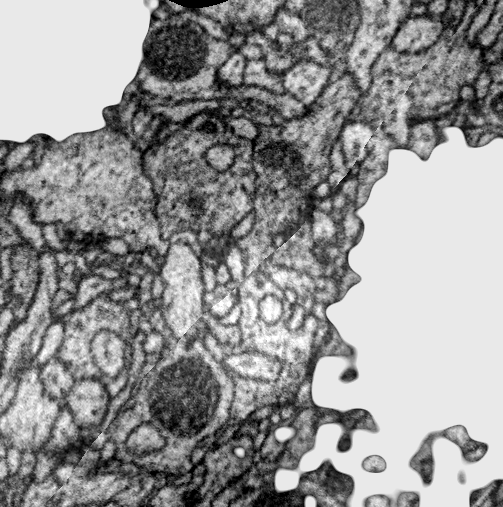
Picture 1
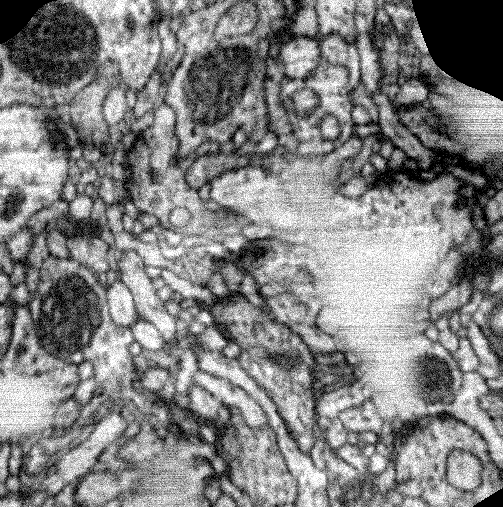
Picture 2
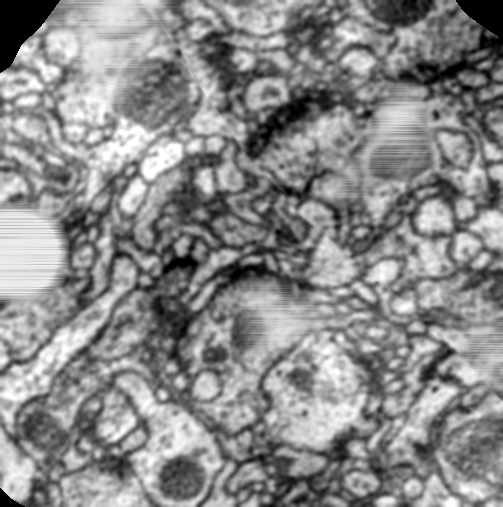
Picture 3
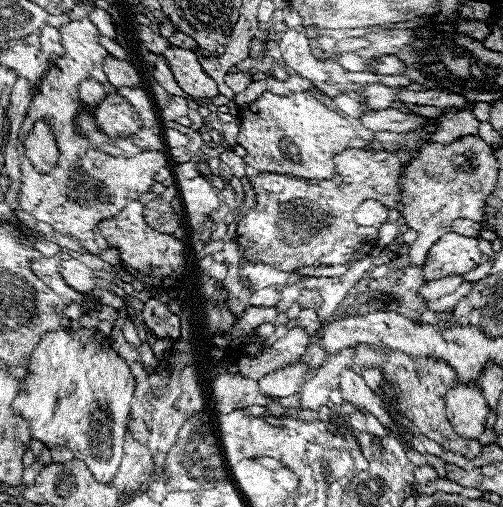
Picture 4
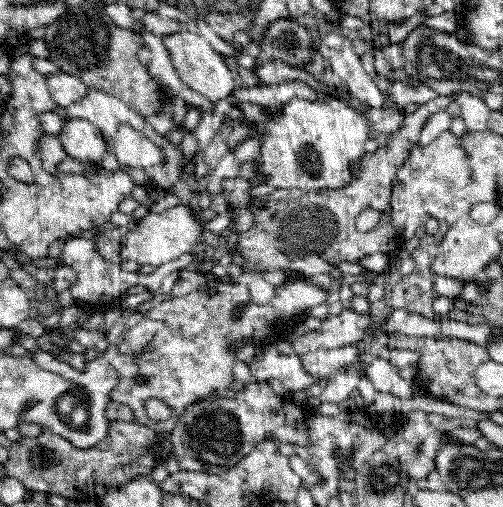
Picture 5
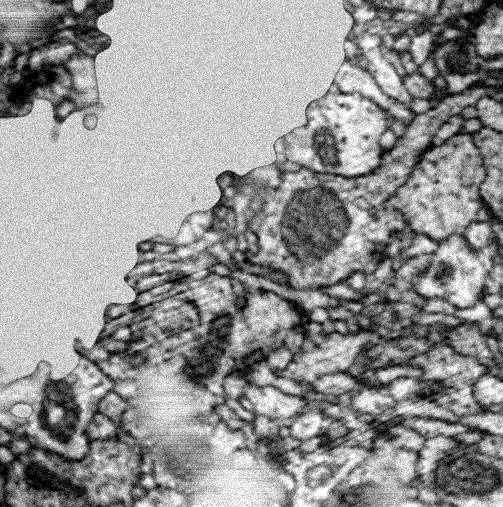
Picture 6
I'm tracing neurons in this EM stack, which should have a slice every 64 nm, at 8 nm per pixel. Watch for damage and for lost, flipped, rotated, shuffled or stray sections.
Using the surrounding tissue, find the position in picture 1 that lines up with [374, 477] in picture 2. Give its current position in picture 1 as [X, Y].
[301, 17]

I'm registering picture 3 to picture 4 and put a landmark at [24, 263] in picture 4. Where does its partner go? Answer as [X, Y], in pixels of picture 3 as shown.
[403, 33]

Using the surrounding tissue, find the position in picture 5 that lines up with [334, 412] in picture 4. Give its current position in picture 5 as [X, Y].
[357, 399]

